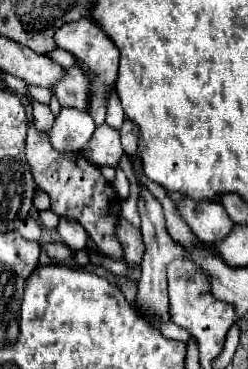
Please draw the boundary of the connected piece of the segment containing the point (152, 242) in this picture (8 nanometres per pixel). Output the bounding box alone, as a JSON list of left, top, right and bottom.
[137,183,189,321]

